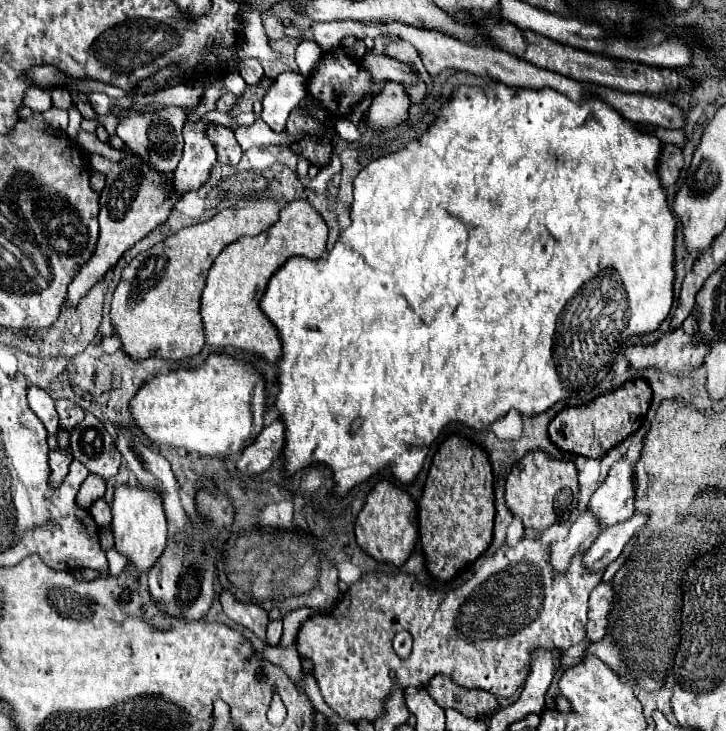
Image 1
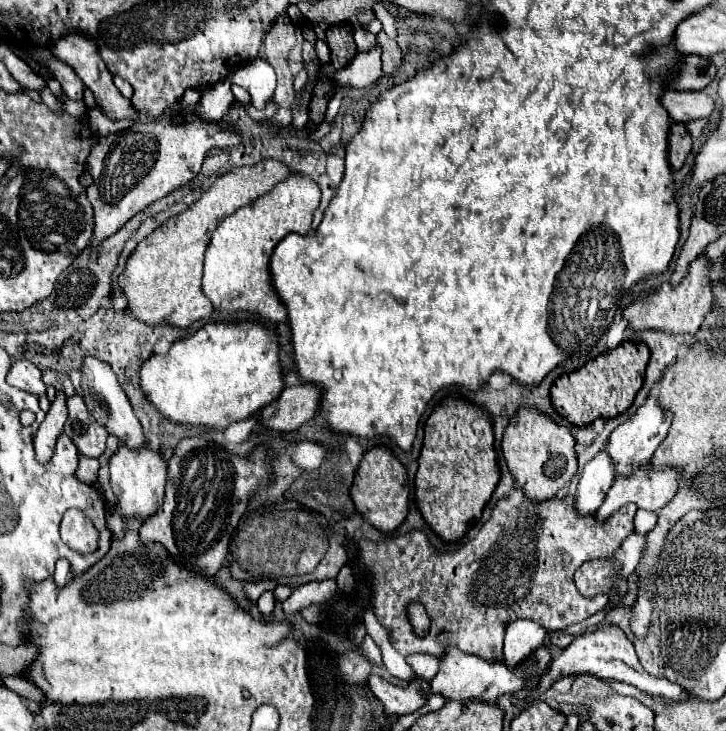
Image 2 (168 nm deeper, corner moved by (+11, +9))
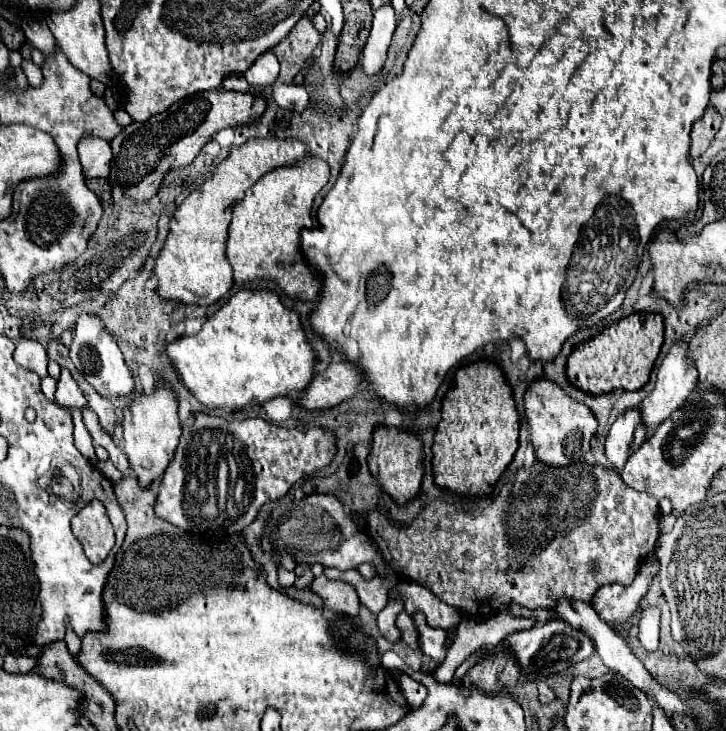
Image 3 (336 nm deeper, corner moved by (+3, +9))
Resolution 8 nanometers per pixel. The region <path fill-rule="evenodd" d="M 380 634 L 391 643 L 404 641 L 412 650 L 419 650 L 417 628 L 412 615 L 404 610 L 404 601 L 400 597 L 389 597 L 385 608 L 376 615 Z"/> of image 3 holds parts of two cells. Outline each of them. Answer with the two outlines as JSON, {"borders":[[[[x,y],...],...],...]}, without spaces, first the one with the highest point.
{"borders":[[[[389,597],[389,602],[385,605],[385,608],[376,615],[380,634],[394,644],[402,641],[401,632],[396,625],[398,615],[402,610],[404,610],[403,599]]],[[[405,610],[399,613],[397,621],[397,628],[401,632],[402,641],[404,641],[412,650],[419,650],[419,638],[417,633],[417,628],[413,623],[412,615],[408,614]]]]}

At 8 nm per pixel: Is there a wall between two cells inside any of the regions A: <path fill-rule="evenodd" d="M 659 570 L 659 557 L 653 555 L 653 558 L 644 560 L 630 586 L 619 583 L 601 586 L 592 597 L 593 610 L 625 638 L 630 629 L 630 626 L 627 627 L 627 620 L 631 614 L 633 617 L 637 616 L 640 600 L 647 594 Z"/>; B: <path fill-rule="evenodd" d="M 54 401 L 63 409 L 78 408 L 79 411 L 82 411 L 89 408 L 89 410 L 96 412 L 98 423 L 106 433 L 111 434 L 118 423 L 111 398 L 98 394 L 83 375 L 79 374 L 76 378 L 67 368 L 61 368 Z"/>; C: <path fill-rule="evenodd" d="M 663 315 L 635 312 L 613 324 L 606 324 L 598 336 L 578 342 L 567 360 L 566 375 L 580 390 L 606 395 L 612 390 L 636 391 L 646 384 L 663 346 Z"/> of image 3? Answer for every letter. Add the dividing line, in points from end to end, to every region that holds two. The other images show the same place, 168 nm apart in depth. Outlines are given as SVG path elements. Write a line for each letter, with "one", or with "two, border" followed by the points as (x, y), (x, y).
A: one
B: two, border (77, 378), (77, 384), (85, 396), (87, 407)
C: one

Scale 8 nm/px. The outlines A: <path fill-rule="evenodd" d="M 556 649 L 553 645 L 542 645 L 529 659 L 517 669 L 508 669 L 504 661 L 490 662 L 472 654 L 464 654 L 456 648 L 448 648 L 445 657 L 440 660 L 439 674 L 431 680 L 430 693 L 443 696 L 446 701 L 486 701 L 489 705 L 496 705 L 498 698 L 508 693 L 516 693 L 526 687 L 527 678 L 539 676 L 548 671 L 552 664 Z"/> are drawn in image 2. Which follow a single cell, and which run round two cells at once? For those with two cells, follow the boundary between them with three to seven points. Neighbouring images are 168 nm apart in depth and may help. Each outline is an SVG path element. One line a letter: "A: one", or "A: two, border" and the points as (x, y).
A: one

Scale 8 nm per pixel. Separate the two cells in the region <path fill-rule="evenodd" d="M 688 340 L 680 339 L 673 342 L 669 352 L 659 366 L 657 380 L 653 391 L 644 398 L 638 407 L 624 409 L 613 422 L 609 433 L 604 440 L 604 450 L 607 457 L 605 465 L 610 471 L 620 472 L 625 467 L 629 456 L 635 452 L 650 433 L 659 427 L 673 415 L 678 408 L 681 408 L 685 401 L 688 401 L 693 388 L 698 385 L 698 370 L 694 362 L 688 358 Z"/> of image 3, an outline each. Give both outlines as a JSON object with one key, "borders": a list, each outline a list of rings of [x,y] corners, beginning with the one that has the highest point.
{"borders":[[[[686,339],[673,342],[669,352],[659,366],[655,388],[639,405],[649,434],[655,431],[659,424],[669,419],[669,416],[673,415],[678,408],[681,408],[682,404],[688,401],[693,388],[698,385],[698,370],[694,367],[694,362],[688,358],[688,346],[688,340]]],[[[640,407],[624,409],[613,422],[604,440],[607,457],[605,465],[610,471],[620,472],[629,456],[635,452],[649,435]]]]}

